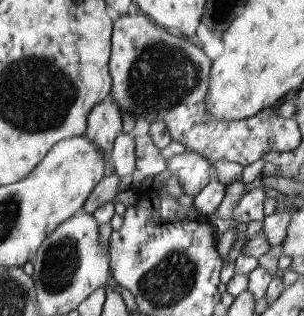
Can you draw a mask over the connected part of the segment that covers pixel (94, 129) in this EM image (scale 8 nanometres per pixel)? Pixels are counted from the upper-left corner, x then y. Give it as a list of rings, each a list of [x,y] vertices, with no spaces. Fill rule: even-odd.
[[[107,96],[91,111],[84,135],[108,155],[120,133],[122,133],[122,110],[114,98]]]

